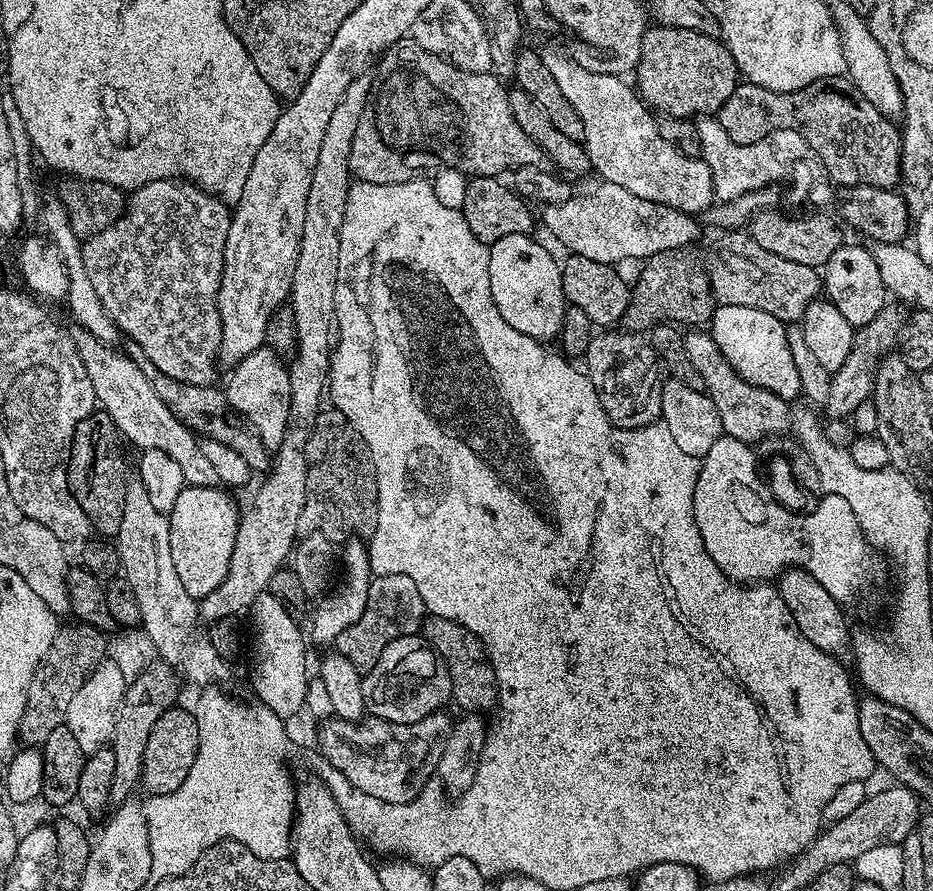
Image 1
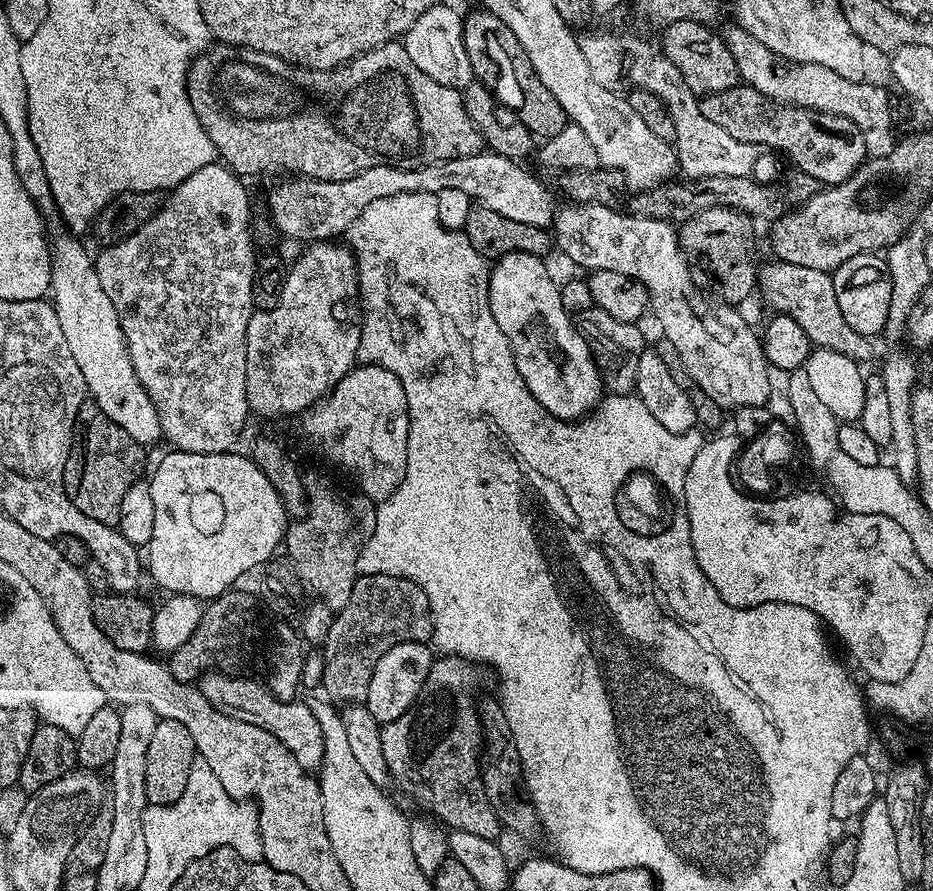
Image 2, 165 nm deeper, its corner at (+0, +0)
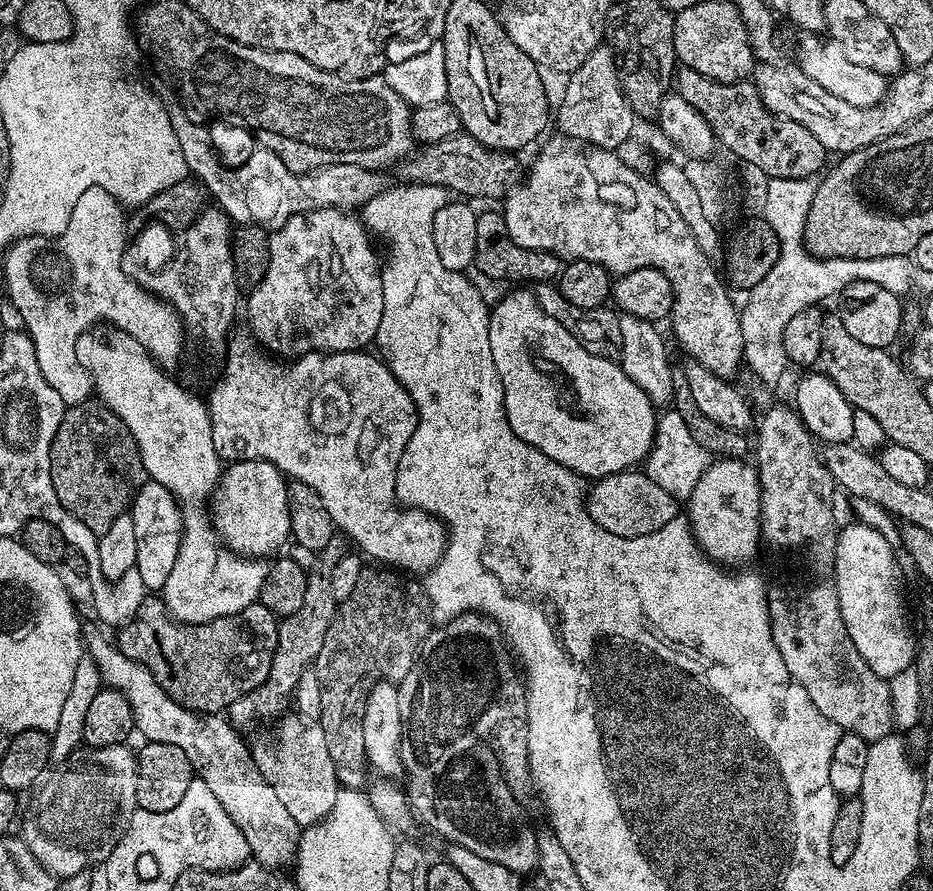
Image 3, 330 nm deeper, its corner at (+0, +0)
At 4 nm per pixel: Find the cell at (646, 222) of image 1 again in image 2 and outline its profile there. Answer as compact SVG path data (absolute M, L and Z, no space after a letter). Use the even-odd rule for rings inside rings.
M481 150L475 152L473 156L466 158L450 158L449 160L439 160L433 164L424 164L421 168L395 168L394 166L370 166L370 170L362 170L358 174L354 174L354 178L346 178L345 180L313 180L311 178L293 179L293 184L280 184L268 196L268 212L272 215L272 220L276 223L276 228L284 236L289 236L292 240L304 240L303 242L332 242L337 238L343 237L347 233L348 228L354 222L354 218L364 215L364 211L372 206L374 202L378 202L378 198L392 198L394 194L426 194L429 198L435 197L437 192L442 190L462 190L462 194L469 196L477 205L494 210L494 214L502 214L502 218L514 218L514 222L526 222L526 226L538 226L545 230L553 227L558 211L557 197L554 195L553 189L546 185L540 184L539 180L530 172L524 169L523 163L517 162L504 157L502 154L491 152L489 150Z

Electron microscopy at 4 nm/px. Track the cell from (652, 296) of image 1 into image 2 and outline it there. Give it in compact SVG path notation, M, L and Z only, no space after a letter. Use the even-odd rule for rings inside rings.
M711 208L679 225L680 248L695 265L694 279L697 285L725 304L743 305L743 300L751 292L757 291L755 227L757 228L757 225L751 216L733 208Z

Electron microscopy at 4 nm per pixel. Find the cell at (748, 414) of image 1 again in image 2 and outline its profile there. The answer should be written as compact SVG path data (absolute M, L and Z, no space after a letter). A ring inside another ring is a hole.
M572 204L564 207L557 211L554 221L555 247L561 248L580 268L588 268L592 272L614 270L642 282L648 291L651 315L656 315L664 331L661 332L663 339L674 342L674 350L678 350L682 366L690 370L690 378L694 378L694 382L698 382L698 386L702 386L702 390L706 390L706 394L710 394L710 398L714 398L720 408L737 410L746 406L762 408L767 405L770 398L770 365L764 357L761 337L744 321L739 307L713 302L701 291L694 279L693 265L680 248L677 229L669 221L630 216L627 212L615 212L597 204Z

